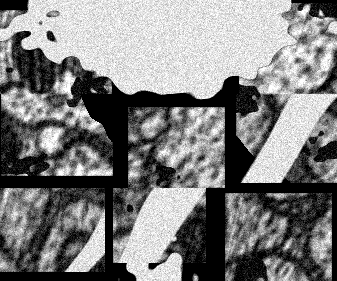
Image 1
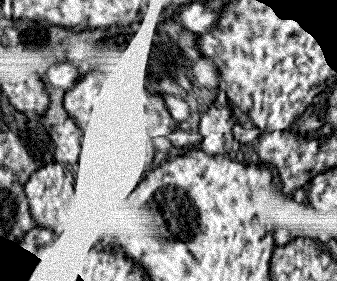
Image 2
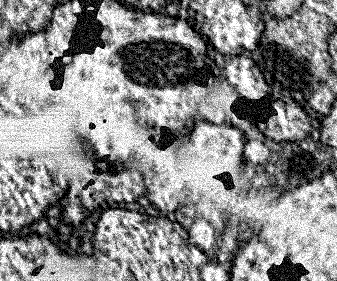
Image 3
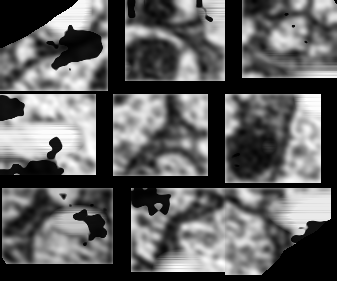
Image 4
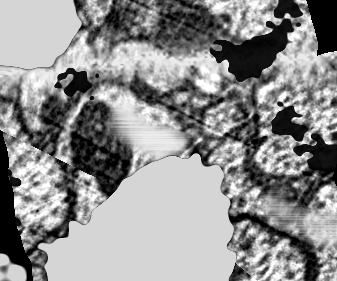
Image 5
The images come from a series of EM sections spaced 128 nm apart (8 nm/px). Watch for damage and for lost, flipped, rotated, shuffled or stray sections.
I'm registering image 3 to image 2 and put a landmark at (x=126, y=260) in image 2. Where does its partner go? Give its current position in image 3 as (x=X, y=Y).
(x=147, y=3)

